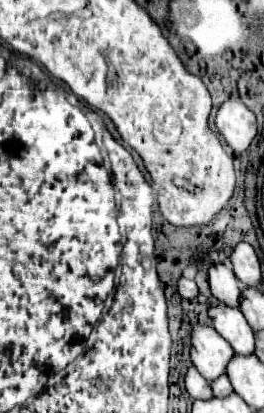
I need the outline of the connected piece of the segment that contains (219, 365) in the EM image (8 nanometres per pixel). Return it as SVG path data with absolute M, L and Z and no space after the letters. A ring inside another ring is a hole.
M196 325L192 329L190 355L200 375L212 383L214 379L226 373L226 367L234 357L234 349L230 347L230 343L224 341L224 337L216 333L216 329L206 325Z

